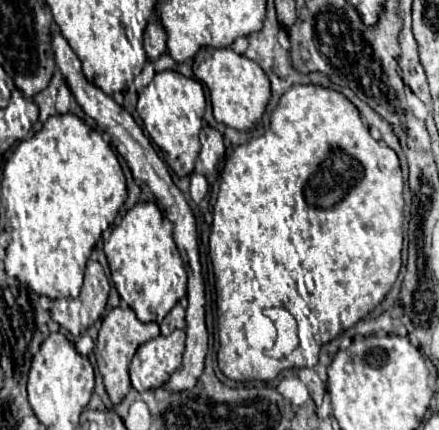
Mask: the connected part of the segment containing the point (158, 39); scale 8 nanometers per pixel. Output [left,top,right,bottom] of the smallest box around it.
[144,22,166,60]

